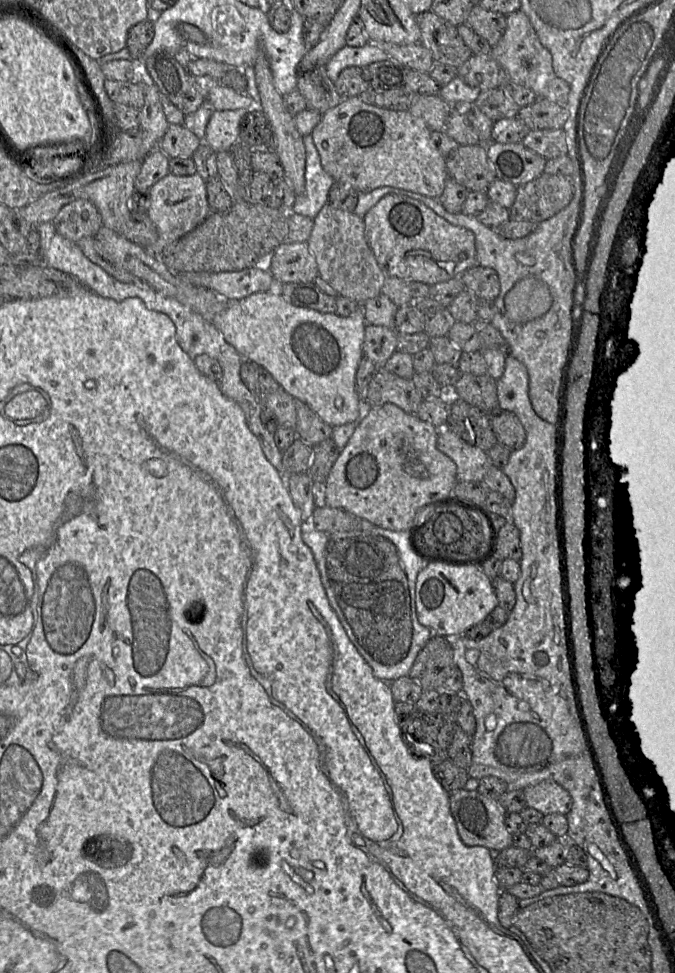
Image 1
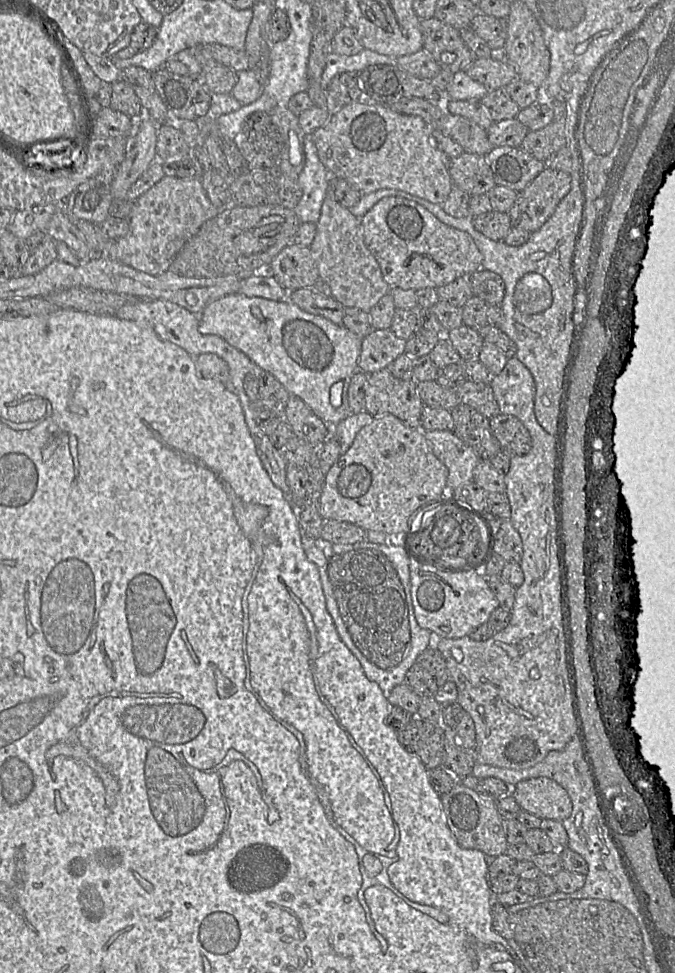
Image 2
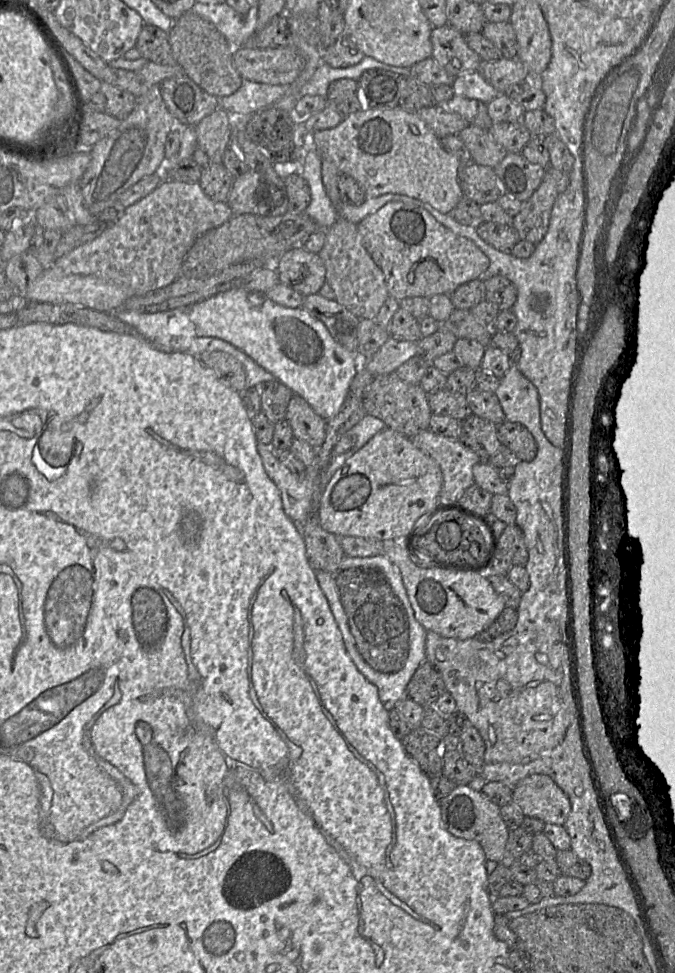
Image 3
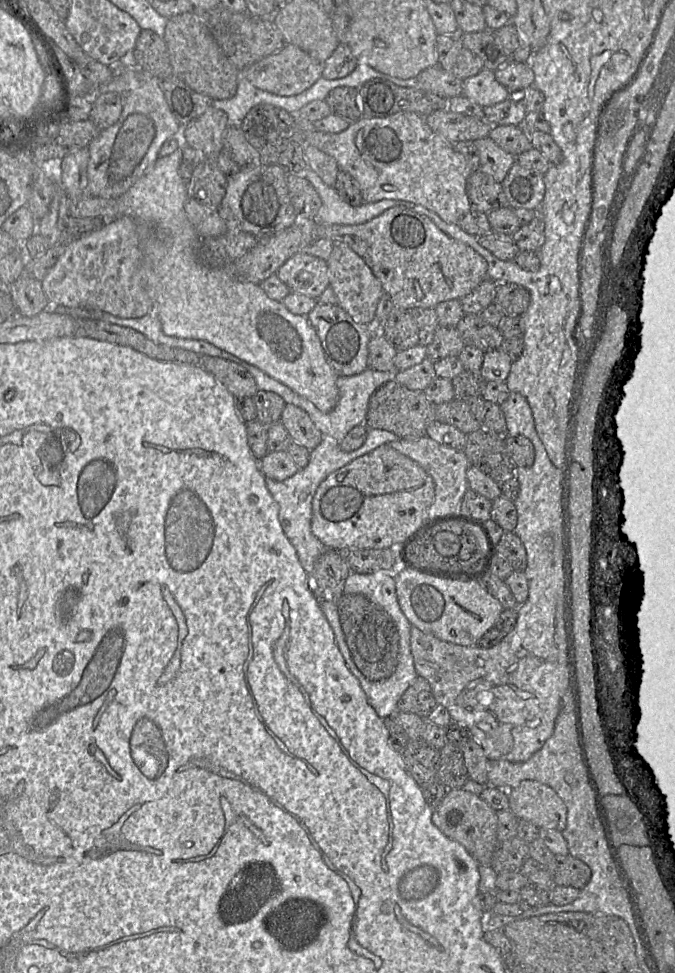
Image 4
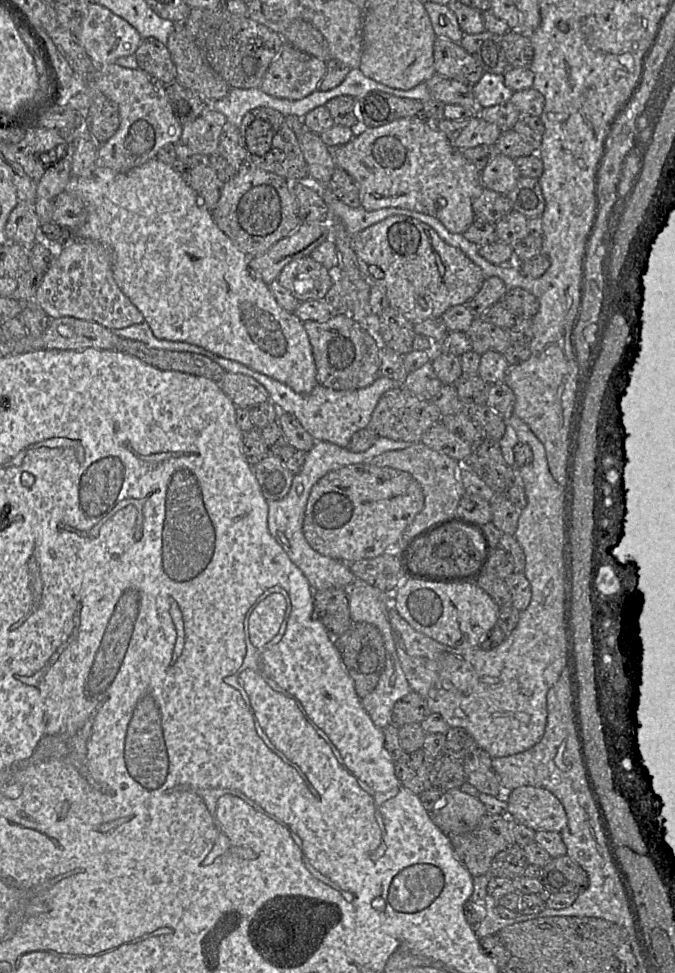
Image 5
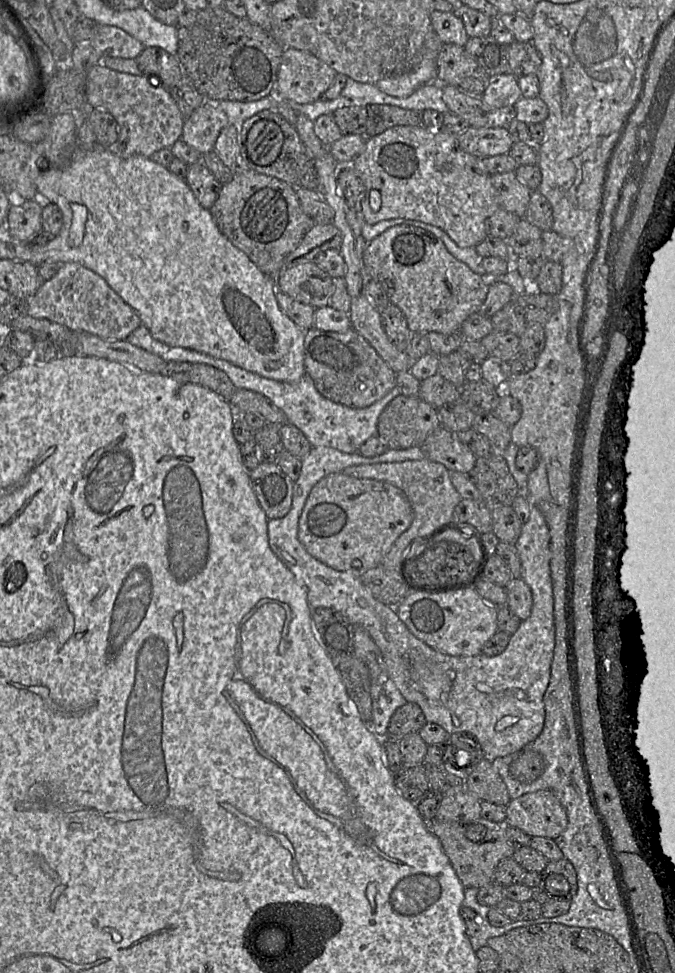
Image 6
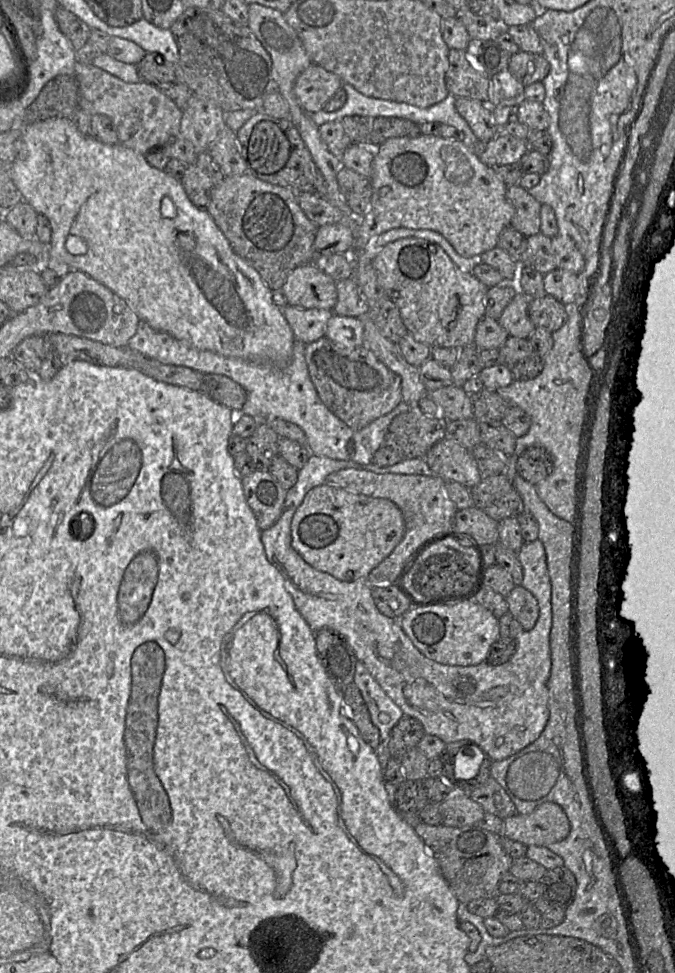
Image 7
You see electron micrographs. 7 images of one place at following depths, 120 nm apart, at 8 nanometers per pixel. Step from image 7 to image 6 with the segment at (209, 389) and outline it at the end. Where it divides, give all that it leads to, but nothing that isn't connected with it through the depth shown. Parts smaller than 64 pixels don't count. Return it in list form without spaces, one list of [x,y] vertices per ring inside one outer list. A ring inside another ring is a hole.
[[[170,361],[161,374],[178,382],[206,387],[228,402],[237,390],[225,372],[206,364]]]

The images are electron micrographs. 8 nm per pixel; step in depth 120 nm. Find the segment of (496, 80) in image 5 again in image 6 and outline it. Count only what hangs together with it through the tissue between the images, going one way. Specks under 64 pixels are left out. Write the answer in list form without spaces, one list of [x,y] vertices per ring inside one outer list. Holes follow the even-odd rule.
[[[506,73],[489,78],[489,84],[481,99],[490,110],[498,110],[514,107],[521,97],[517,77],[512,73]]]

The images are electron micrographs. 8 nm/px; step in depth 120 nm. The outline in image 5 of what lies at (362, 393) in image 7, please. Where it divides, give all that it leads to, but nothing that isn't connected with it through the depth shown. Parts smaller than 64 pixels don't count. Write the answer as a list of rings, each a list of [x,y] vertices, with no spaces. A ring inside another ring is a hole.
[[[336,312],[326,322],[306,321],[304,328],[316,366],[318,384],[337,391],[362,389],[381,377],[381,343],[368,323],[361,323],[351,315]]]

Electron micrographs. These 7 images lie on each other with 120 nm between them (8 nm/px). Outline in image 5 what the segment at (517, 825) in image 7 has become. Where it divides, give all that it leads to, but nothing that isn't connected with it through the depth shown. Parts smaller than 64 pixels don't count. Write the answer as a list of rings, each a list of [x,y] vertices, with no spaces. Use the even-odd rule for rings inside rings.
[[[521,786],[502,796],[507,802],[507,817],[535,832],[560,832],[567,823],[567,815],[558,798],[546,789]]]

